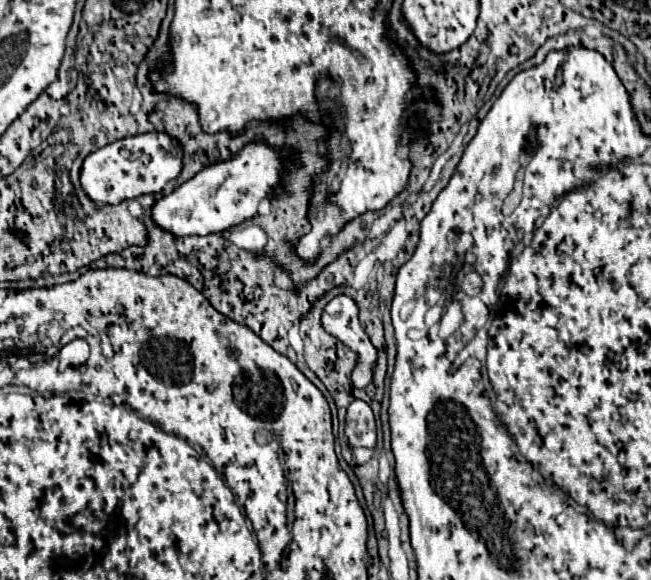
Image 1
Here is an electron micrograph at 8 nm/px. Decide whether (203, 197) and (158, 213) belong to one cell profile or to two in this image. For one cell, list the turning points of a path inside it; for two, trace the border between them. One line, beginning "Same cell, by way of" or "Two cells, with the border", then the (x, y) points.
Same cell, by way of (163, 207)

